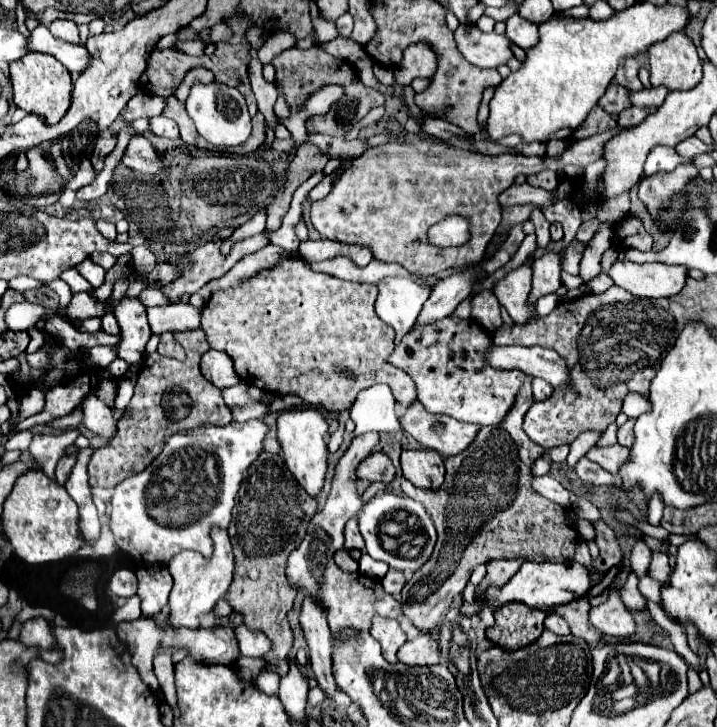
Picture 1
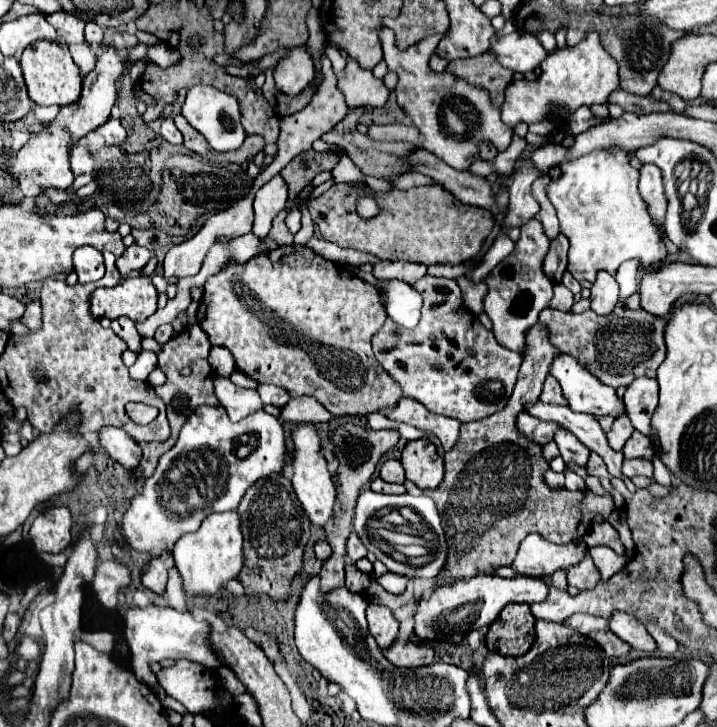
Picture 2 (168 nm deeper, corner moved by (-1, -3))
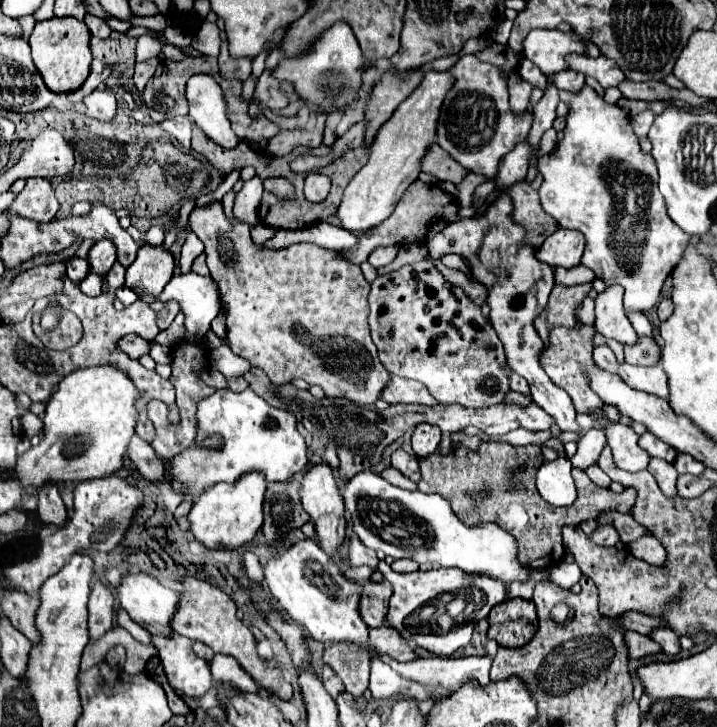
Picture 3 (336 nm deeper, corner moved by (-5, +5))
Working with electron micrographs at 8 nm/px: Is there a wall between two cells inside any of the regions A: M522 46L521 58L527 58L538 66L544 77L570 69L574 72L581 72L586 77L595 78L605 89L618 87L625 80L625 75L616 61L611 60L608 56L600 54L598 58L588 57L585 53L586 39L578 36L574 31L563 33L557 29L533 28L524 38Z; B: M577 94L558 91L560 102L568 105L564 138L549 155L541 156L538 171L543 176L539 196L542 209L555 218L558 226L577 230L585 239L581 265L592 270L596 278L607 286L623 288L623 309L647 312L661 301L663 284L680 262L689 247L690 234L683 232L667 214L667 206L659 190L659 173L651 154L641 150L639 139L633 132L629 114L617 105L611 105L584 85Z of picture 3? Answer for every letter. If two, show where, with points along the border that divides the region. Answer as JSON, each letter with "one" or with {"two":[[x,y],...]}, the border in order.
{"A":{"two":[[585,54],[578,52],[568,54],[564,58],[568,68]]},"B":"one"}

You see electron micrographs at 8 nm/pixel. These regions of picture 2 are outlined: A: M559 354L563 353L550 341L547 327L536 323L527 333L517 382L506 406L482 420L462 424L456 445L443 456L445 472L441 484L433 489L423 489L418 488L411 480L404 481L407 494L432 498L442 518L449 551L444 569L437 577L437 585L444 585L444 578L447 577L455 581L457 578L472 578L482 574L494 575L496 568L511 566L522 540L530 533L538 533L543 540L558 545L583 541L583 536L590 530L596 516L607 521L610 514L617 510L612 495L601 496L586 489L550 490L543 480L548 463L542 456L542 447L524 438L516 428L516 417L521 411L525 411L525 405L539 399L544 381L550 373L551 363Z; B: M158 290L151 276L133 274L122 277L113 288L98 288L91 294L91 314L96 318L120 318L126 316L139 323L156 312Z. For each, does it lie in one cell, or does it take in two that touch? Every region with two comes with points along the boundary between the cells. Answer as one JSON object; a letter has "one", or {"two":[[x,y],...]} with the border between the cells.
{"A":"one","B":"one"}

